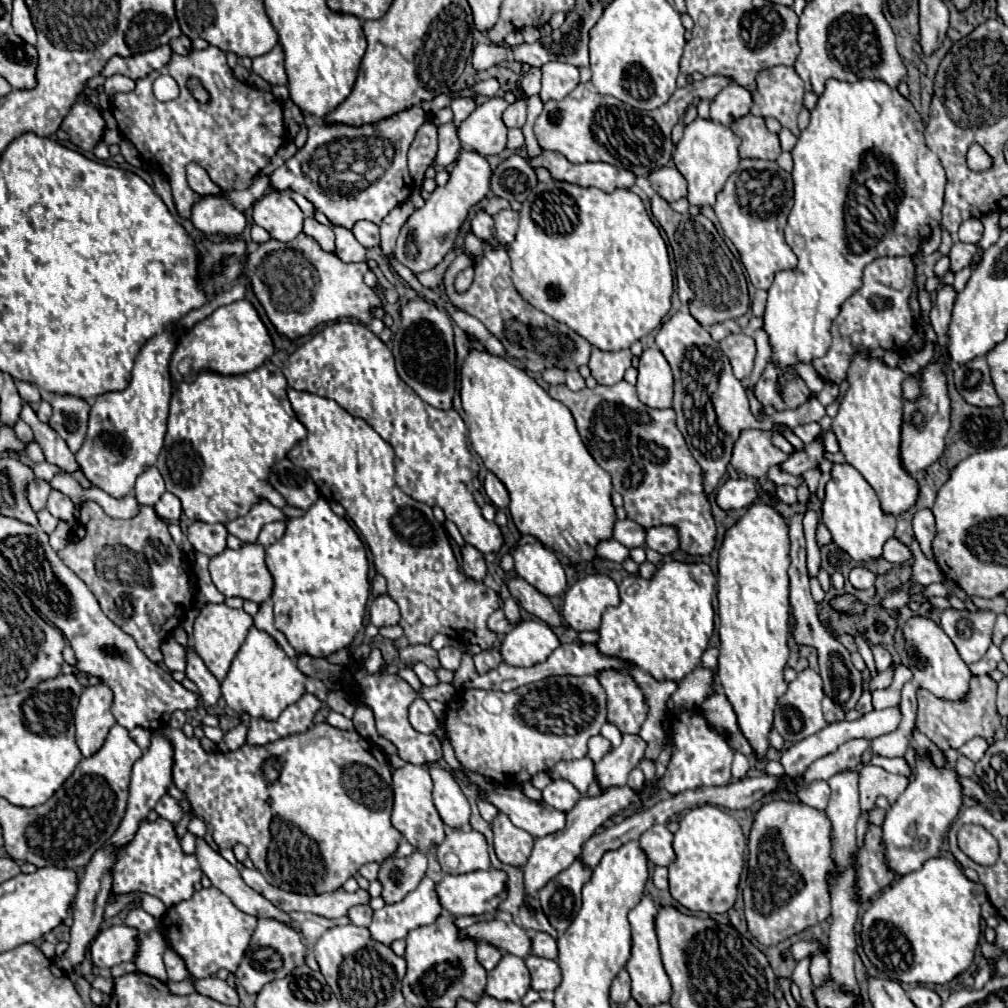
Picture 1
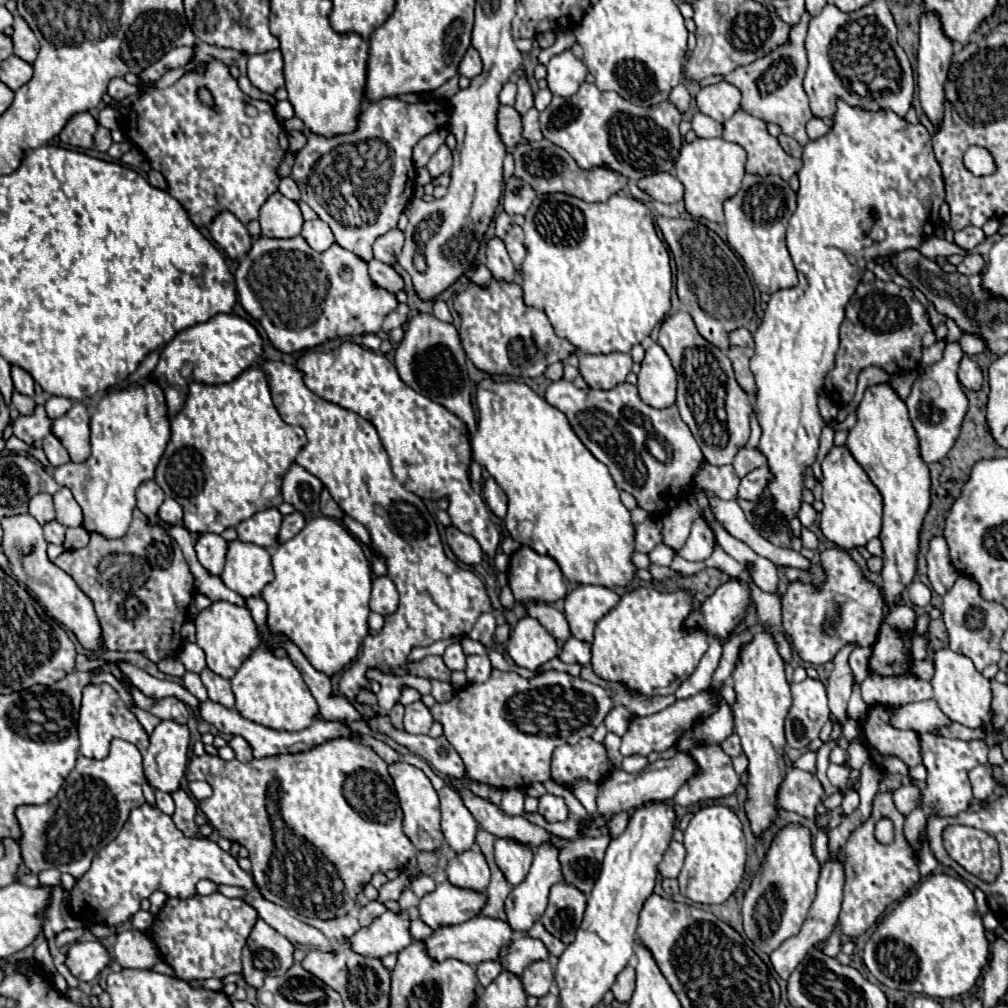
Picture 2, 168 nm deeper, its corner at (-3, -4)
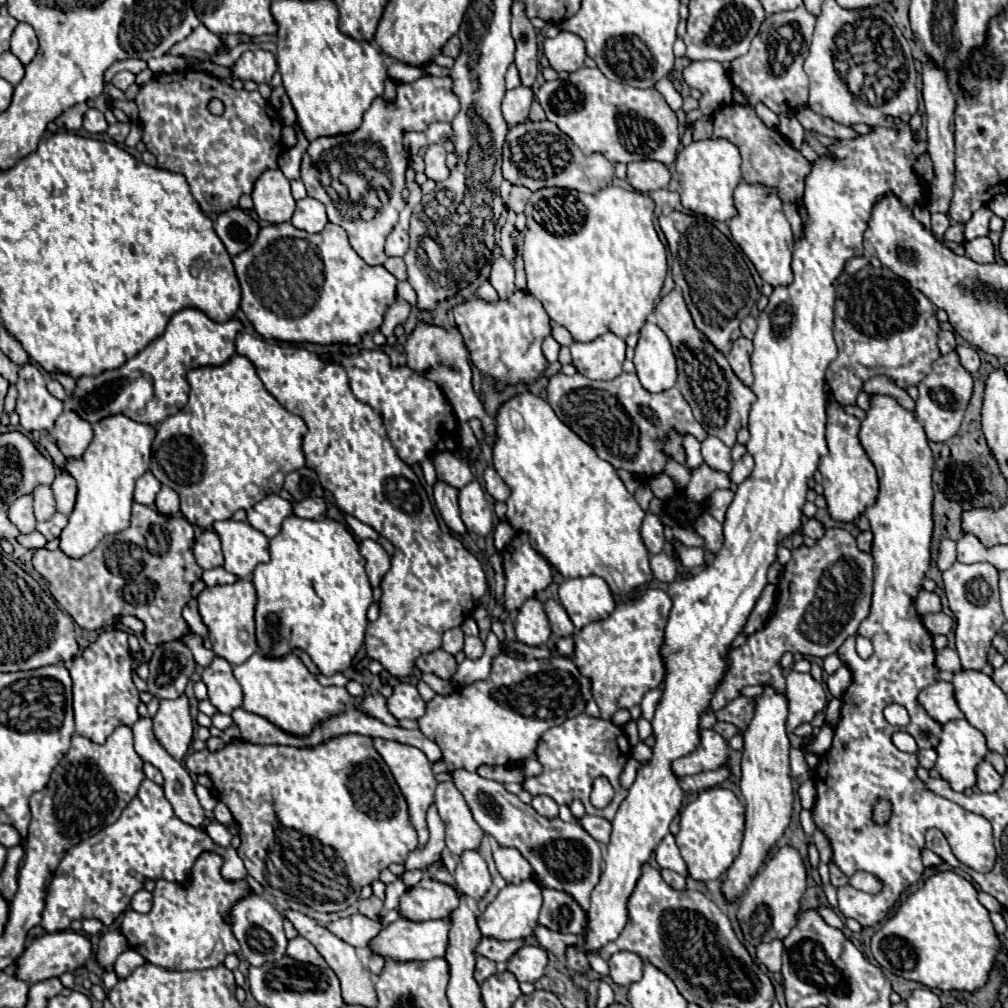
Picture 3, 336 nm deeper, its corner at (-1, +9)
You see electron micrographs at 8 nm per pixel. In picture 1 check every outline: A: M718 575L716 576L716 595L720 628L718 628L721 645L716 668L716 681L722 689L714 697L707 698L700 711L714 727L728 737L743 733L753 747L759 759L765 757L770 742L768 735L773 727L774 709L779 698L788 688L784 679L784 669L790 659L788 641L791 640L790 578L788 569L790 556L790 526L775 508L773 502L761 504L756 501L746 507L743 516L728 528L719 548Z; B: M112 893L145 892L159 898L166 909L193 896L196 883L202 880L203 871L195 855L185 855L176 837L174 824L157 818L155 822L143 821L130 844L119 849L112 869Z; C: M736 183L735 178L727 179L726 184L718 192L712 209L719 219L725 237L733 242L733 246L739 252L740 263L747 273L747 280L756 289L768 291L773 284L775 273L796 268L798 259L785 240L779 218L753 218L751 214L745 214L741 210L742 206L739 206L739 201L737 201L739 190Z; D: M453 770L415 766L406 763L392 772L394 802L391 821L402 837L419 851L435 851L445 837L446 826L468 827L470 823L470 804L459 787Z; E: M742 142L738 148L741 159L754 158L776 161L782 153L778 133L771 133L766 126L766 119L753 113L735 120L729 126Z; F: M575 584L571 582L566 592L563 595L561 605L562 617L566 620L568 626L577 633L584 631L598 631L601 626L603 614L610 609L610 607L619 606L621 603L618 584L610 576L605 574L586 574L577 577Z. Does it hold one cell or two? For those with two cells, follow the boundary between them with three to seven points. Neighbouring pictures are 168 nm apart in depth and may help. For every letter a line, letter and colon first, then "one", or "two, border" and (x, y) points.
A: two, border (721, 690), (732, 707), (740, 732)
B: one
C: one
D: two, border (429, 769), (428, 773), (432, 781), (432, 801), (439, 817), (446, 825)
E: one
F: one

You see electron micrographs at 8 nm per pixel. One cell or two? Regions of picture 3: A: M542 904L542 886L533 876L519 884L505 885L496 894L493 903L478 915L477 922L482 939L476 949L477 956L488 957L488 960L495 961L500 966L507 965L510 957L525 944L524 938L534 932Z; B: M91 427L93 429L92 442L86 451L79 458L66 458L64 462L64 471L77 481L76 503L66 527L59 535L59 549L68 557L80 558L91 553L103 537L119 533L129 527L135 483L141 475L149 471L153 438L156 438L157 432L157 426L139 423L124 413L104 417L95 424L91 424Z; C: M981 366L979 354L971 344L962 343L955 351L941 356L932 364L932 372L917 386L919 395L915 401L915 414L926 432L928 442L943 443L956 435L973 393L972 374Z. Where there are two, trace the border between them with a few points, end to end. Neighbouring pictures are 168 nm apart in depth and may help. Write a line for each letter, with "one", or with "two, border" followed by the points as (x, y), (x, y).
A: two, border (482, 936), (492, 936), (502, 940), (523, 939)
B: one
C: two, border (955, 351), (959, 362), (971, 374)

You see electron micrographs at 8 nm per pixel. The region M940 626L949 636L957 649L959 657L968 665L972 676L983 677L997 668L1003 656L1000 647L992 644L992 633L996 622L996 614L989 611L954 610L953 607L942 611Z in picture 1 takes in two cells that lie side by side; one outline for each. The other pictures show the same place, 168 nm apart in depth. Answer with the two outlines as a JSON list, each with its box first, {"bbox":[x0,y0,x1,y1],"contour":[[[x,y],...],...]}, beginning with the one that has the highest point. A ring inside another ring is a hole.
[{"bbox":[940,610,996,663],"contour":[[[954,610],[942,611],[940,626],[949,636],[965,663],[978,662],[992,644],[996,614],[989,611]]]},{"bbox":[968,644,1002,677],"contour":[[[991,644],[985,655],[983,655],[983,658],[978,660],[978,662],[968,664],[968,667],[972,676],[983,677],[994,671],[1002,658],[1000,647]]]}]

